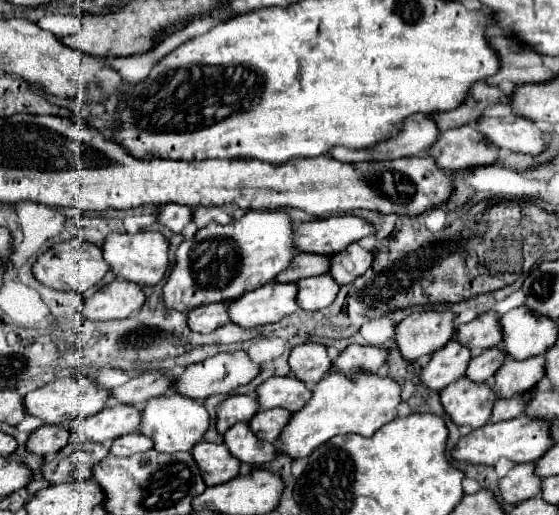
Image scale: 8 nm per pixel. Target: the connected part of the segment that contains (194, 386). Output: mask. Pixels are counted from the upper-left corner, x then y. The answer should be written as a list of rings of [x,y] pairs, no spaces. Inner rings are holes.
[[[238,350],[234,354],[216,354],[200,364],[186,366],[184,372],[174,378],[172,390],[186,396],[186,398],[192,398],[192,400],[204,400],[212,394],[230,394],[230,390],[236,390],[238,386],[248,384],[256,374],[258,374],[258,364],[254,364],[246,356],[246,352]]]

